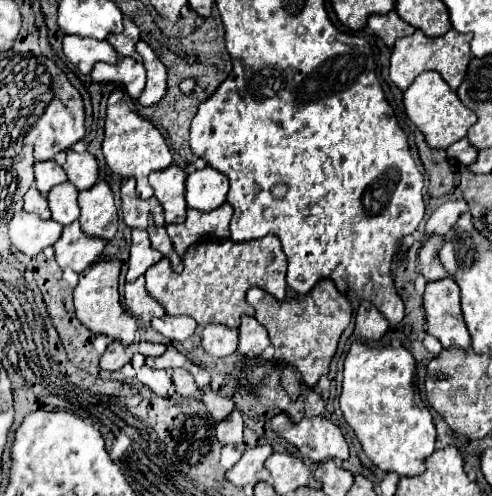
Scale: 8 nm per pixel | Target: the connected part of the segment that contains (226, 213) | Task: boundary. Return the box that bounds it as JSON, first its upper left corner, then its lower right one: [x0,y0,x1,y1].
[168,202,232,256]

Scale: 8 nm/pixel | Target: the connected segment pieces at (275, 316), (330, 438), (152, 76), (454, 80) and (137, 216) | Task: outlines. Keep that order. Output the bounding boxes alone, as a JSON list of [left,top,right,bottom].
[[246,280,352,386],[272,412,350,462],[138,42,168,106],[390,30,472,90],[122,178,164,228]]

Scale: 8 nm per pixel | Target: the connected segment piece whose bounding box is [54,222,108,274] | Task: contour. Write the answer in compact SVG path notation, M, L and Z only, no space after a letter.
M72 222L70 226L64 228L60 240L54 244L56 262L62 270L70 268L76 274L80 274L102 256L106 244L108 242L100 238L88 238L80 230L80 222Z

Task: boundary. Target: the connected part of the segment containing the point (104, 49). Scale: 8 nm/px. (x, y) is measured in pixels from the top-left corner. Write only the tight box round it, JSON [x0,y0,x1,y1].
[64,36,118,74]

